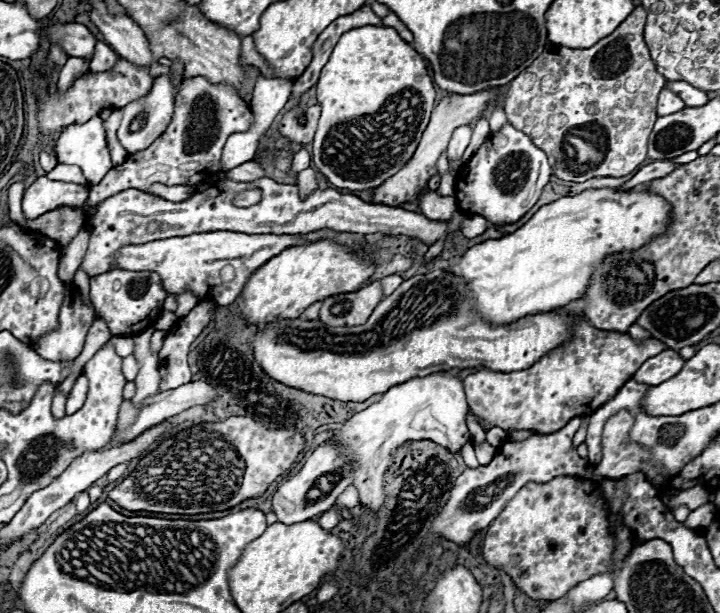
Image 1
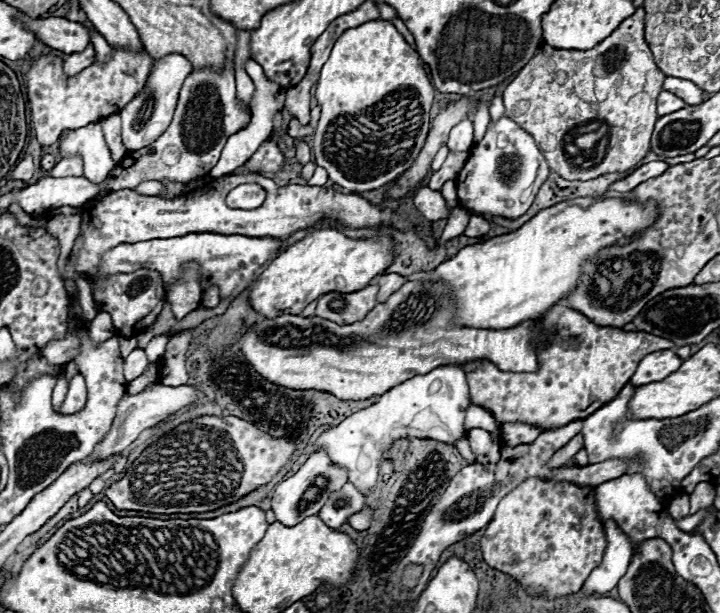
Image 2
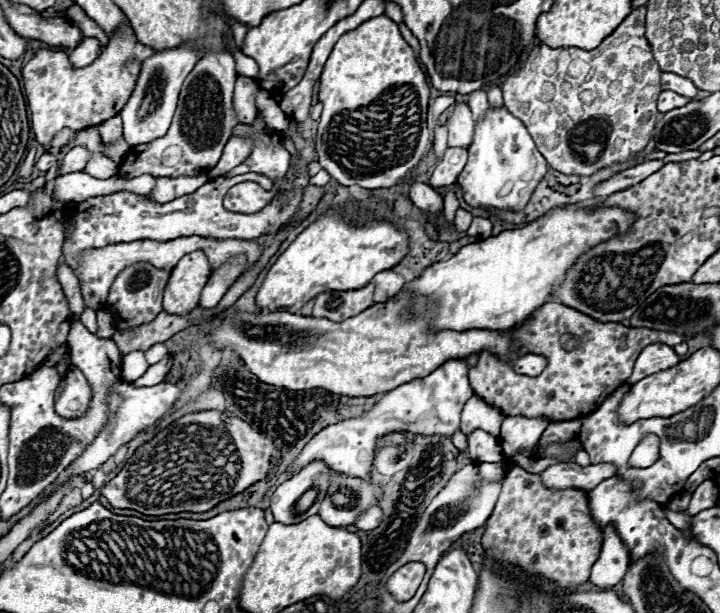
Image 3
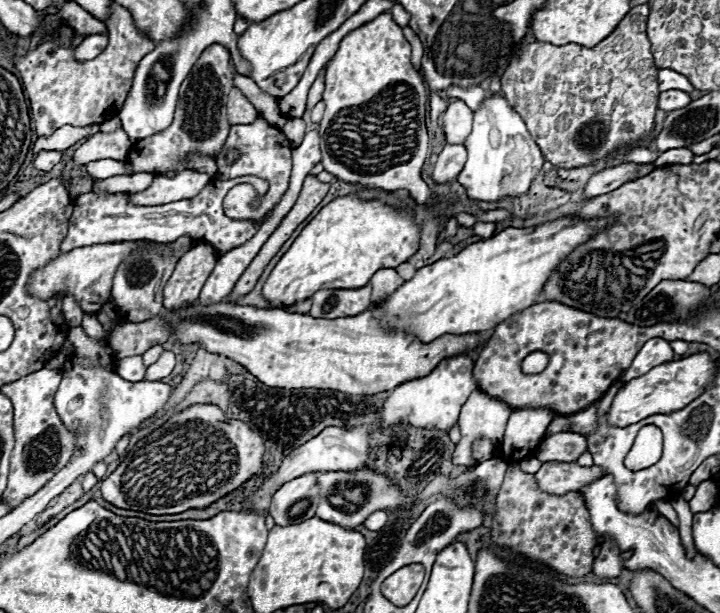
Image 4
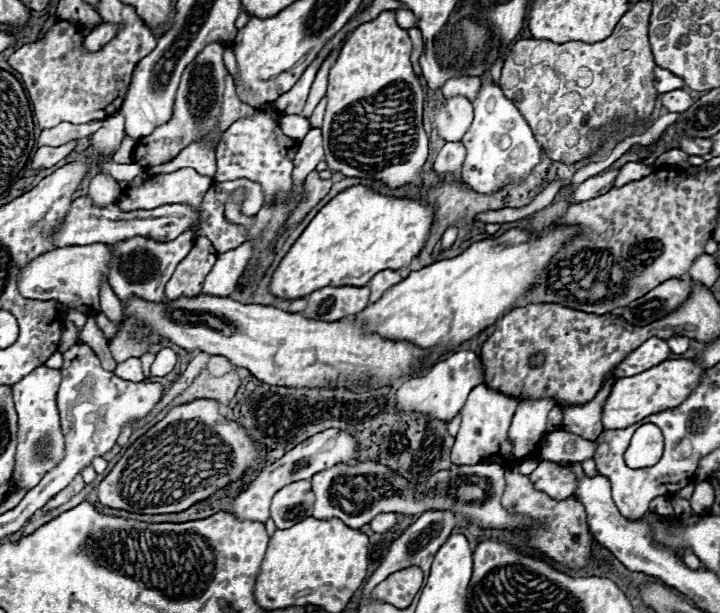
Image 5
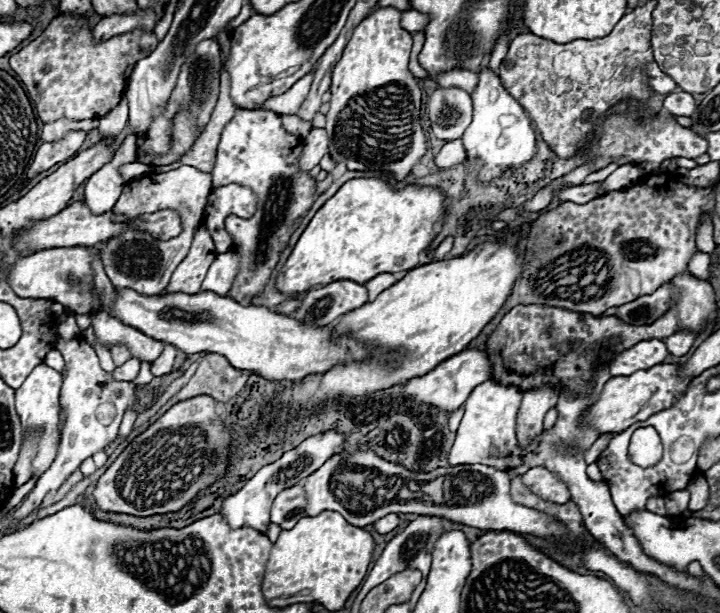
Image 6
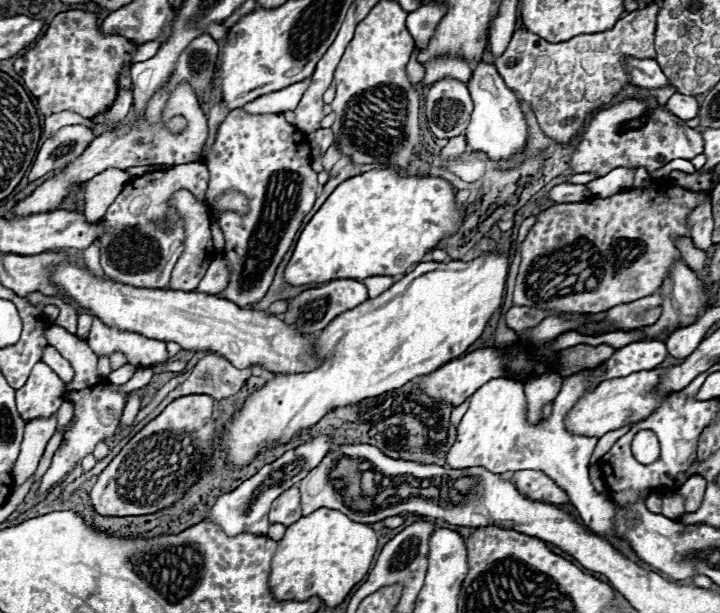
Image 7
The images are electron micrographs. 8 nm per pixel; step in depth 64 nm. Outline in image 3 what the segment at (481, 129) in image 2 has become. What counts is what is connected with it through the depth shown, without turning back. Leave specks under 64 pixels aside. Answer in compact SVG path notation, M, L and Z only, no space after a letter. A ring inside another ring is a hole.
M474 90L472 94L468 94L466 96L466 104L470 106L472 116L474 116L476 122L480 122L488 112L488 100L486 100L486 92L484 90Z

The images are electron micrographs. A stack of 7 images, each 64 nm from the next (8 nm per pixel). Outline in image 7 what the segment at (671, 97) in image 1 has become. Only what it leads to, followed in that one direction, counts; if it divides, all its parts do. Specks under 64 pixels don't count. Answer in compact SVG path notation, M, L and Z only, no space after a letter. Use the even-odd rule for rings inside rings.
M674 94L670 96L670 100L666 102L666 110L672 112L674 116L682 118L682 120L690 120L698 114L698 102L694 96L686 96L686 94Z

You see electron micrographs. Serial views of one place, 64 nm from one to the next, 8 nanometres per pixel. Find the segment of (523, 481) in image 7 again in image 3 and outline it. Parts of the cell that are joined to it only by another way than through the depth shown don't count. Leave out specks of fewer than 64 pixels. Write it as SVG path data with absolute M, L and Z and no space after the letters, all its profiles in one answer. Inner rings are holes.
M564 462L550 466L542 472L542 482L548 488L564 490L564 488L596 488L600 480L616 476L616 466L614 464L590 464L590 466L578 466L576 462Z

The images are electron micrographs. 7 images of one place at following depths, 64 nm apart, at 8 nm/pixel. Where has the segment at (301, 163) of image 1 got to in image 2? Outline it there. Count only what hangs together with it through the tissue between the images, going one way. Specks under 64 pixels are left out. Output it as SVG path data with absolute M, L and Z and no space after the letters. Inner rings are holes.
M298 142L296 146L296 162L298 164L308 164L312 160L312 152L310 152L310 146L306 142Z

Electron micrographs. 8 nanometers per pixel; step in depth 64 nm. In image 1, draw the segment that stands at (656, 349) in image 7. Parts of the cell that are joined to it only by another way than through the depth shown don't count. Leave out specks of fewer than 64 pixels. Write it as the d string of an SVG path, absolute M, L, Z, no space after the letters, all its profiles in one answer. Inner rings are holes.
M662 350L660 354L648 358L634 374L634 380L640 380L642 384L648 386L656 386L662 384L664 380L670 380L672 376L676 376L676 372L680 372L680 368L684 366L684 358L674 352L674 350Z

